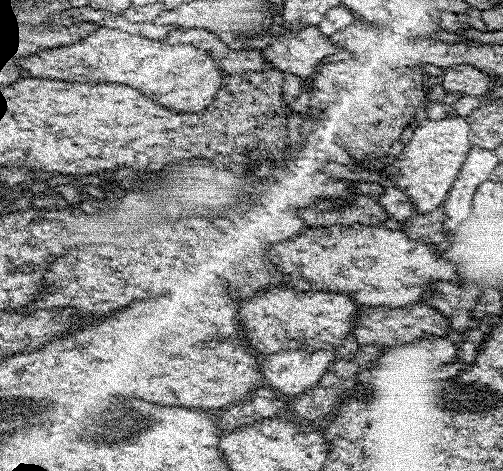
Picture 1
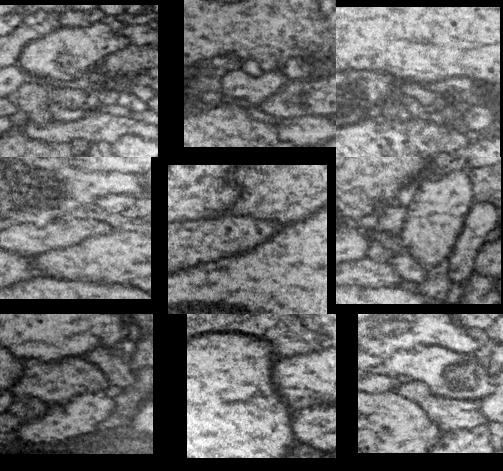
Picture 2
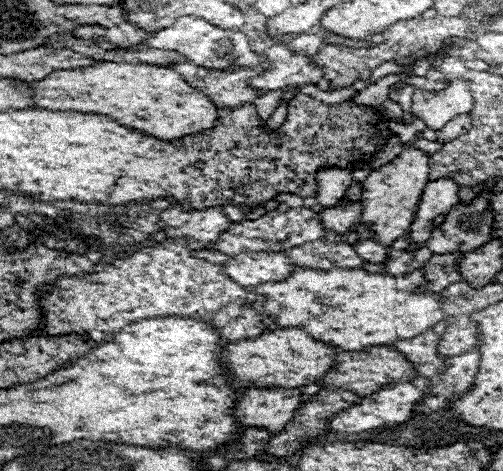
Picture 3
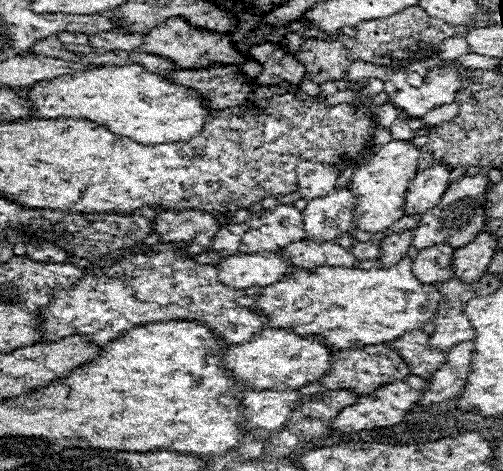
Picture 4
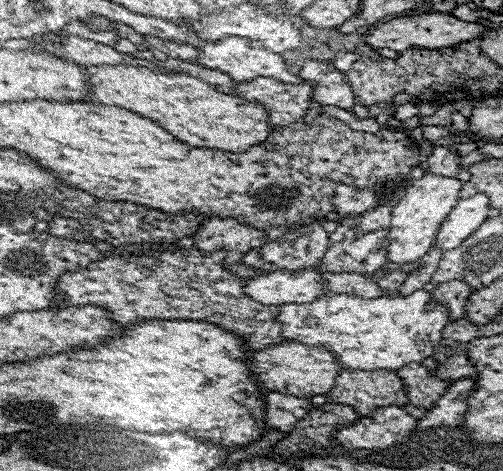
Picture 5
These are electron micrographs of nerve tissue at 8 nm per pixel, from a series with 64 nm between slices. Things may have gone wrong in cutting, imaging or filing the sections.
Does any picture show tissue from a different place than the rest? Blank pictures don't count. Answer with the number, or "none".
none

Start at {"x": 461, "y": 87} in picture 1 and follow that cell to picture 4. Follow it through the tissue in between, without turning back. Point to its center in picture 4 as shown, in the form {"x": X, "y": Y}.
{"x": 439, "y": 88}

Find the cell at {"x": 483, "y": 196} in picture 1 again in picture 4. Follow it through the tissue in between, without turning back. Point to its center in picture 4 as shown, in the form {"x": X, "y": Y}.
{"x": 459, "y": 218}

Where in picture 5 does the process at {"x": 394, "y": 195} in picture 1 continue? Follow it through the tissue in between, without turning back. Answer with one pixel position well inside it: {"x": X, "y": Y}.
{"x": 392, "y": 282}

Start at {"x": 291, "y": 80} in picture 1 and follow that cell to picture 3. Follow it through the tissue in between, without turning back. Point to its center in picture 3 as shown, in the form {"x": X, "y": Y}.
{"x": 266, "y": 105}

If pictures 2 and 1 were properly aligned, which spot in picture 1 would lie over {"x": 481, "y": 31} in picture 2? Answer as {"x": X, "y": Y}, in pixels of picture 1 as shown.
{"x": 137, "y": 122}

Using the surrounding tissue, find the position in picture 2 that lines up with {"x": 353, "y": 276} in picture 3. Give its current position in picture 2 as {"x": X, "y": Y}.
{"x": 401, "y": 294}

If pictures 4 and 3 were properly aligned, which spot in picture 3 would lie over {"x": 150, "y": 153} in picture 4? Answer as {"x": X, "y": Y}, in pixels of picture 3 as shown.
{"x": 170, "y": 146}

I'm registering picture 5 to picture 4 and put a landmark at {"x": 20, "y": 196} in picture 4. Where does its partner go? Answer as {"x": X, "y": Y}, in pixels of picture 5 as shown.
{"x": 55, "y": 177}

